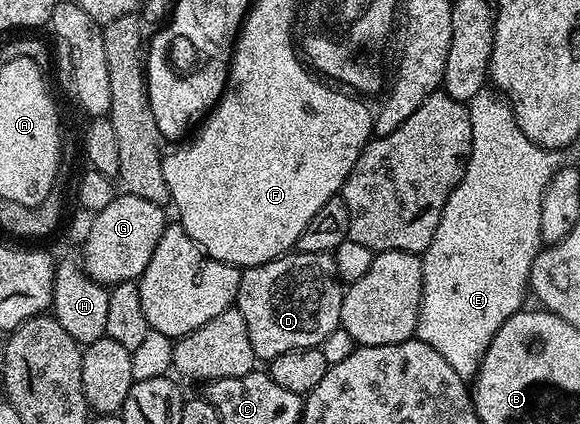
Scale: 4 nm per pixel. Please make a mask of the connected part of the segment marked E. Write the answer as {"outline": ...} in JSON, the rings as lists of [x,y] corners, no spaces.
{"outline":[[[483,91],[477,93],[468,103],[468,108],[470,110],[470,122],[472,123],[472,151],[470,152],[470,158],[460,183],[452,191],[452,195],[448,195],[448,203],[444,203],[442,218],[436,227],[436,235],[432,239],[432,243],[428,246],[425,253],[421,254],[422,302],[418,312],[416,337],[417,340],[428,343],[428,347],[432,347],[432,351],[444,355],[444,360],[452,366],[452,371],[456,371],[456,375],[460,375],[464,379],[473,379],[478,374],[482,357],[488,351],[488,343],[492,343],[496,331],[500,331],[502,324],[513,313],[517,313],[523,308],[522,296],[527,296],[528,293],[530,268],[534,262],[534,256],[537,255],[539,249],[543,248],[544,245],[542,232],[540,231],[540,207],[546,194],[546,188],[550,186],[551,179],[554,178],[555,173],[560,168],[560,162],[558,162],[559,154],[557,152],[544,149],[542,146],[532,143],[532,139],[528,139],[528,135],[524,135],[524,131],[520,131],[520,127],[514,118],[514,113],[510,109],[509,101],[497,92]]]}

